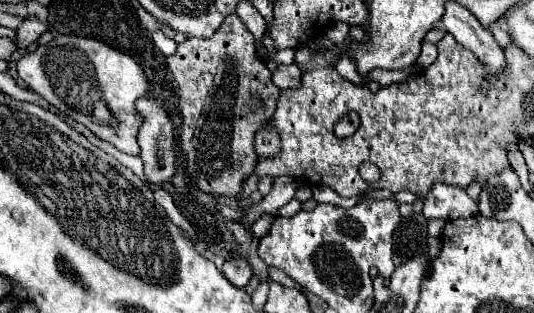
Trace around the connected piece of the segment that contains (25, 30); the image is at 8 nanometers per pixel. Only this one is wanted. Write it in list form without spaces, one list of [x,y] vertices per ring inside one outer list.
[[[26,17],[22,21],[22,25],[18,27],[18,47],[20,49],[26,49],[28,45],[32,45],[44,31],[48,31],[48,25],[42,23],[40,19],[36,17]]]

